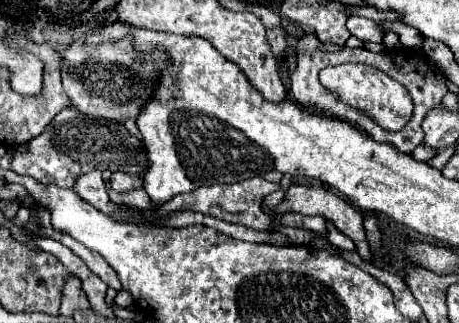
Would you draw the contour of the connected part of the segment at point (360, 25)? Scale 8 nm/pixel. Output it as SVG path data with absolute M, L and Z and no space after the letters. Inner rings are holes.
M350 17L348 19L348 31L354 35L354 37L358 37L358 39L362 39L362 41L372 41L372 43L382 43L382 39L384 39L384 29L376 23L376 21L370 21L370 19L366 19L366 17Z

